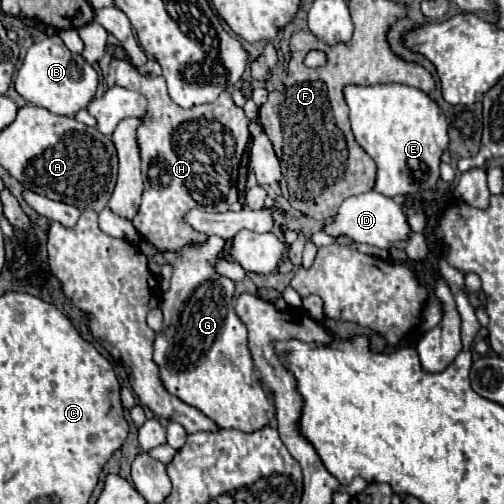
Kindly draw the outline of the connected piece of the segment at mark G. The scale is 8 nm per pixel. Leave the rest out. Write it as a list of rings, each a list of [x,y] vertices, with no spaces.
[[[211,235],[201,247],[185,247],[179,253],[161,253],[173,265],[173,277],[169,281],[169,291],[161,297],[163,311],[163,331],[155,337],[155,363],[161,371],[161,381],[167,391],[185,401],[187,405],[199,409],[209,419],[213,419],[221,429],[237,429],[245,433],[259,431],[261,427],[275,425],[275,405],[265,393],[263,383],[255,377],[253,357],[247,347],[247,331],[233,309],[235,285],[231,279],[217,275],[213,261],[223,251],[225,239]]]

